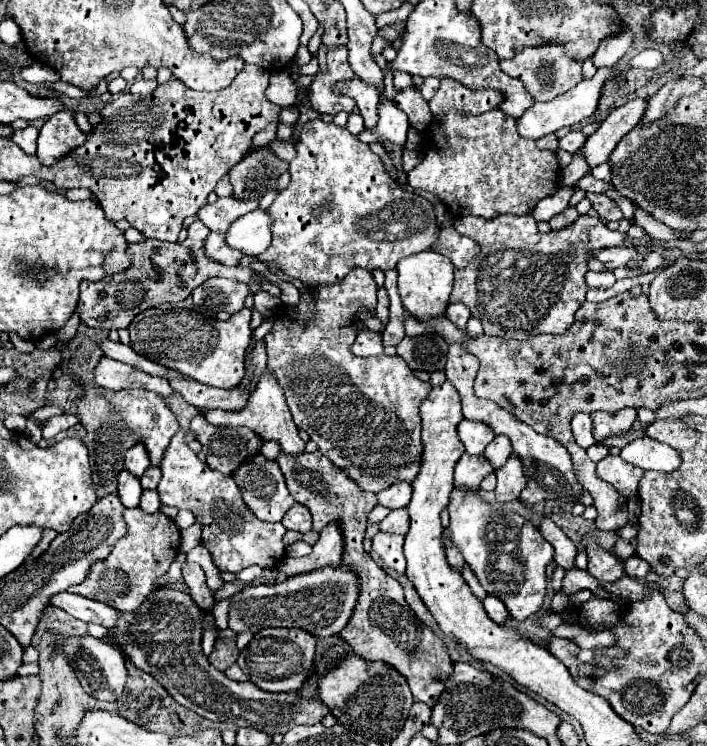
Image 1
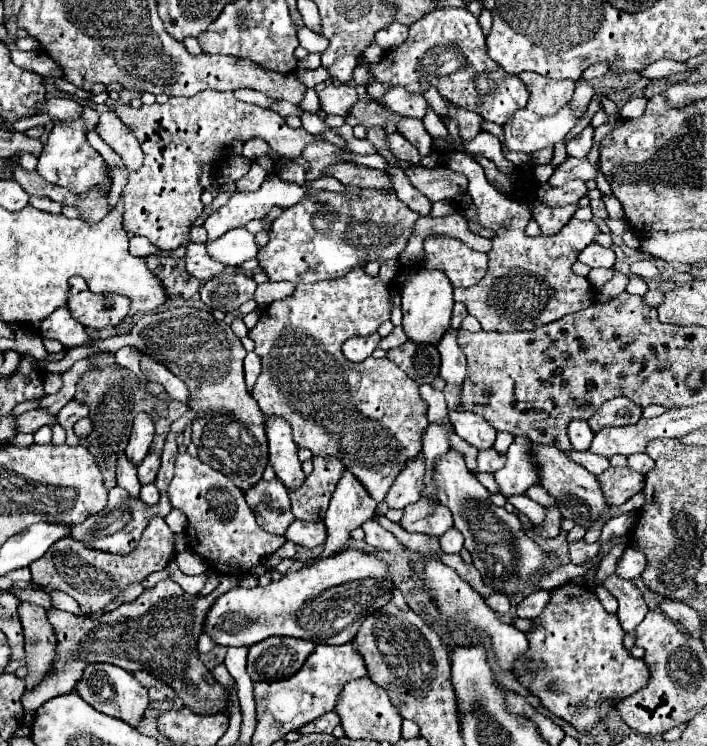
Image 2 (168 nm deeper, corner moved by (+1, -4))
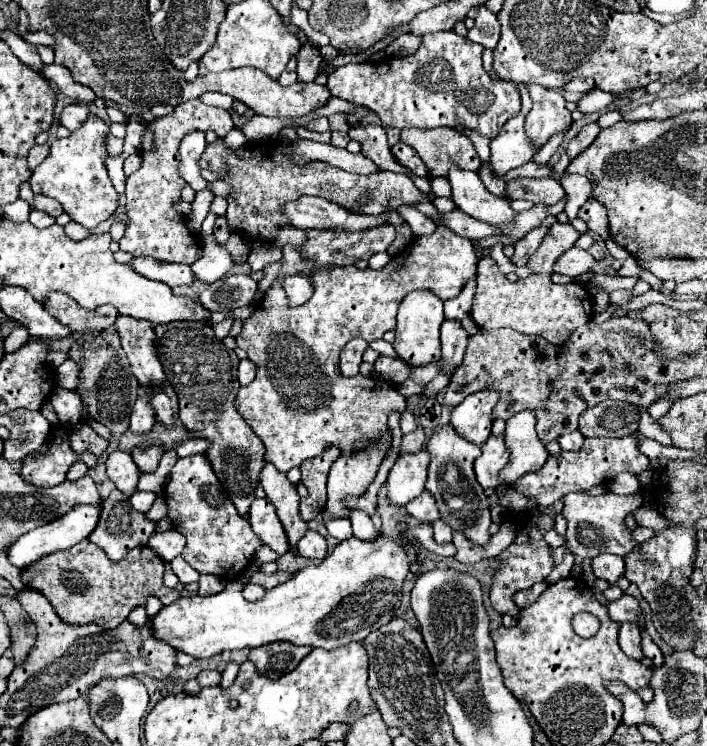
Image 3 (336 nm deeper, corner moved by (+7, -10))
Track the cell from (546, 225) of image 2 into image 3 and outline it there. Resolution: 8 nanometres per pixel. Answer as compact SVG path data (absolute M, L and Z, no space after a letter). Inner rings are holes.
M538 226L538 228L534 228L532 232L528 232L528 234L516 244L516 252L514 252L514 256L512 256L514 266L526 266L528 258L532 256L532 252L536 252L536 248L540 246L540 242L544 240L546 230L548 230L548 228Z

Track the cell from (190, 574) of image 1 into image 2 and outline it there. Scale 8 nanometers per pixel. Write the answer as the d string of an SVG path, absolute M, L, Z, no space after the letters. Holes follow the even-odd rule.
M184 550L180 554L176 554L176 564L184 574L202 574L208 570L206 560L196 554L194 550Z

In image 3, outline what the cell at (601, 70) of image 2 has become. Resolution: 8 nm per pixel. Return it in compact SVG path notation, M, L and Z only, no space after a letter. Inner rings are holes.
M576 78L576 80L568 82L568 84L564 84L564 90L576 92L576 94L586 94L586 92L590 92L592 88L594 88L592 78Z

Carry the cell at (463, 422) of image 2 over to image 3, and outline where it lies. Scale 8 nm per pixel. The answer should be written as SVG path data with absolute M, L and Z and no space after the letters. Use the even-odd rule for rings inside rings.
M484 388L466 396L452 410L450 424L460 432L460 436L468 438L468 442L484 444L492 430L492 410L498 402L500 394L496 388Z

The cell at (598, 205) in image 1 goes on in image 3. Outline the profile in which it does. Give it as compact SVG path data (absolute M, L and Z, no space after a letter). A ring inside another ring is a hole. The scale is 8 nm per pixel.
M588 200L588 202L580 208L578 218L580 218L580 220L584 220L584 222L586 222L586 226L588 226L592 232L600 234L604 240L608 240L608 238L610 238L606 210L604 210L604 206L600 206L600 202L596 202L596 200Z

